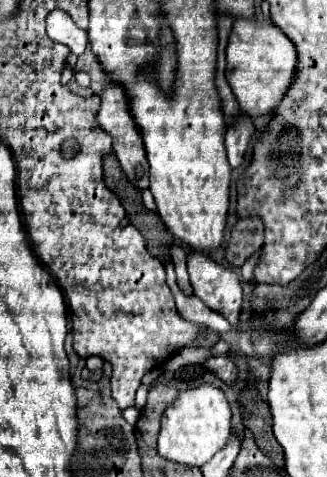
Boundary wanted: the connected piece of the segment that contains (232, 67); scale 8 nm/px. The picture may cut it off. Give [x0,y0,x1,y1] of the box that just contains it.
[226,19,296,117]

